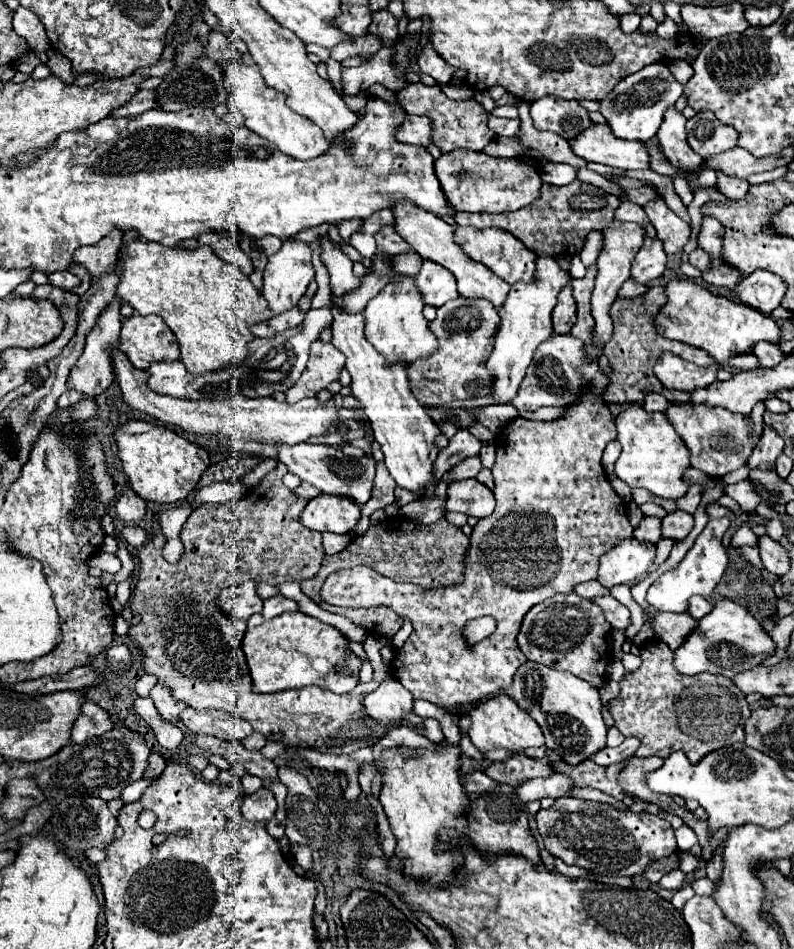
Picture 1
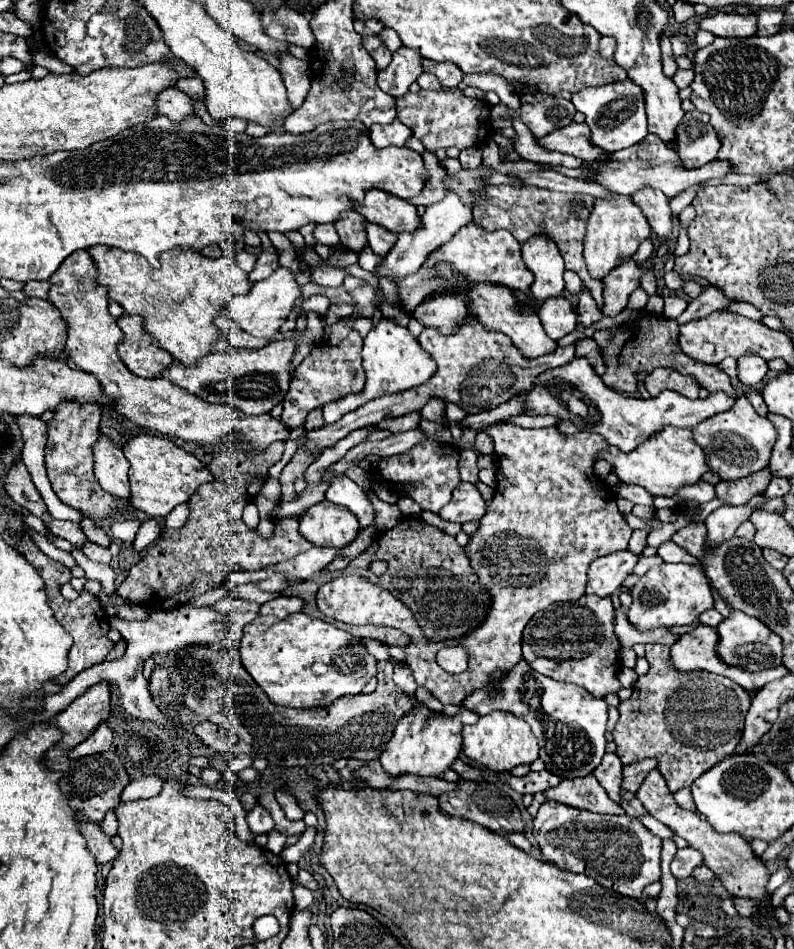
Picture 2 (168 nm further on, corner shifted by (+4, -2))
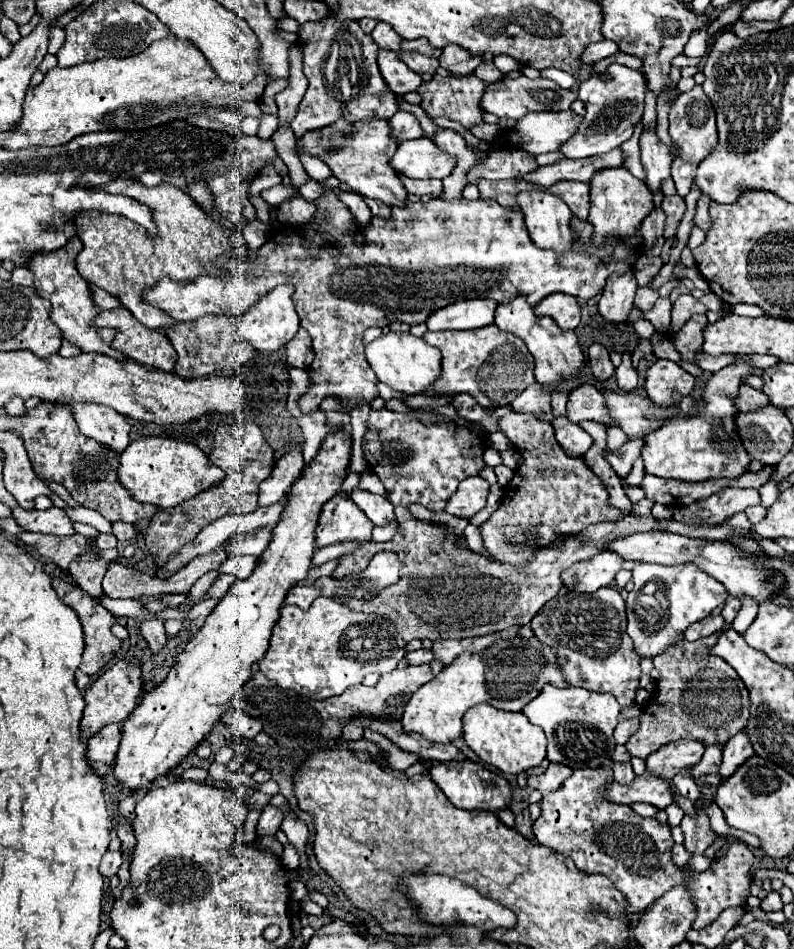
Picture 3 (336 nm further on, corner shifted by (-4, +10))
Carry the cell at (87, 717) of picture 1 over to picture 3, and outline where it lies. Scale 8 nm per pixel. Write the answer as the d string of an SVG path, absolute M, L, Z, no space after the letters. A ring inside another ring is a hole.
M117 723L105 725L99 733L95 733L89 741L87 741L87 757L91 761L103 761L103 763L111 763L117 755L121 743L121 729Z

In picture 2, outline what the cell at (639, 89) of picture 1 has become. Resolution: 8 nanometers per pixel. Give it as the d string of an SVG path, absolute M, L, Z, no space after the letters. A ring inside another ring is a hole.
M623 79L599 87L585 87L583 91L577 91L571 101L575 109L585 115L585 123L591 129L591 143L595 143L601 151L607 153L621 151L625 147L639 143L649 133L643 89L631 83L631 79Z

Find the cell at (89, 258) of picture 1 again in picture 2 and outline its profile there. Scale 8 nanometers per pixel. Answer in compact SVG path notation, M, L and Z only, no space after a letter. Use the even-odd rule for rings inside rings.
M77 251L77 259L69 257L67 265L59 267L55 275L51 275L51 289L47 293L47 301L59 309L61 317L67 323L67 341L65 349L71 361L87 371L93 373L105 395L115 401L115 409L131 419L135 425L149 427L153 431L175 435L183 441L197 441L197 443L223 443L231 435L239 435L237 447L239 449L253 449L265 451L275 441L285 441L289 437L289 429L271 415L249 417L243 411L231 405L213 405L207 403L177 385L169 383L163 377L143 379L133 375L117 355L117 345L123 339L121 329L117 327L115 319L107 311L107 289L95 285L97 269L93 259L87 251Z

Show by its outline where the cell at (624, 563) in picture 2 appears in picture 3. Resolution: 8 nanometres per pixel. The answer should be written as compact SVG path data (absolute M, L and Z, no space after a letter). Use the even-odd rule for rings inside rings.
M603 551L587 561L579 561L563 571L563 585L567 589L577 589L583 593L597 591L599 587L607 587L613 583L617 571L621 571L623 557L615 551Z

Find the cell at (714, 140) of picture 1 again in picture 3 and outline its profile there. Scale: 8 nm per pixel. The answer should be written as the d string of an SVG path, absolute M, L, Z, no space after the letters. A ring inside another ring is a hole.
M697 85L695 89L681 93L675 101L675 107L671 107L669 113L669 135L675 143L675 161L671 165L671 177L675 181L677 193L685 197L693 185L695 179L695 167L711 153L711 149L719 143L717 123L715 123L715 109L709 101L709 97L703 93L703 89Z

